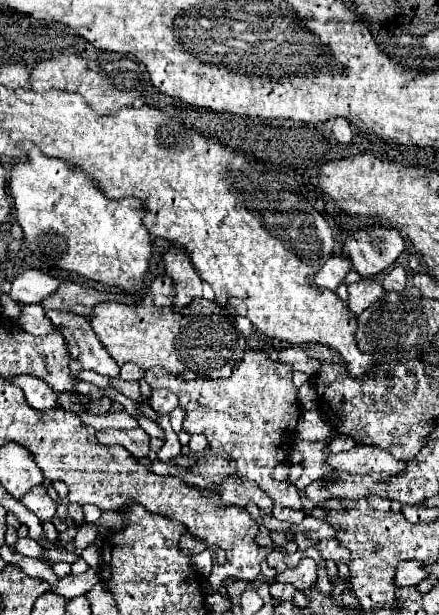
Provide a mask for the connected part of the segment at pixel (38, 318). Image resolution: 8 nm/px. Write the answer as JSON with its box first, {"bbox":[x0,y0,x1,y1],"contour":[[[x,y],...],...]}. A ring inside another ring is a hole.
{"bbox":[16,301,59,336],"contour":[[[16,301],[21,307],[21,314],[18,318],[18,326],[27,333],[40,336],[59,332],[59,330],[46,317],[45,310],[38,304],[24,304]]]}

